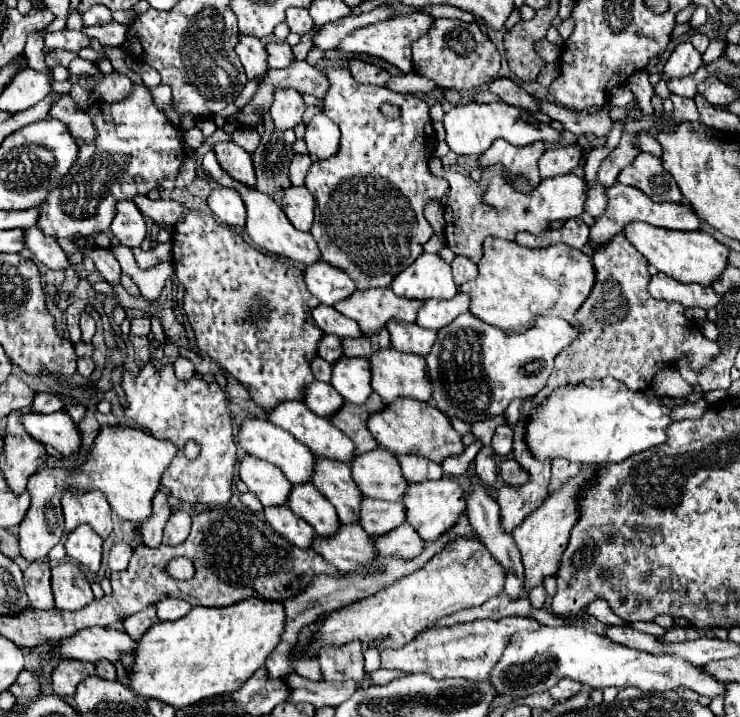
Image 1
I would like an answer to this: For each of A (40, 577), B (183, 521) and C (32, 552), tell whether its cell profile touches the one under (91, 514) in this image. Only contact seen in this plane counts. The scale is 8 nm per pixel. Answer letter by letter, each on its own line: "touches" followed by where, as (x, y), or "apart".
A: apart
B: apart
C: touches (83, 490)

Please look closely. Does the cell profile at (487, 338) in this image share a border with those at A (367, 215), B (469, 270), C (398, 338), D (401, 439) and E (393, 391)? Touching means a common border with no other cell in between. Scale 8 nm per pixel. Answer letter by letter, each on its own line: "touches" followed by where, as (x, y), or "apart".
A: apart
B: apart
C: touches (432, 346)
D: touches (439, 410)
E: touches (430, 379)

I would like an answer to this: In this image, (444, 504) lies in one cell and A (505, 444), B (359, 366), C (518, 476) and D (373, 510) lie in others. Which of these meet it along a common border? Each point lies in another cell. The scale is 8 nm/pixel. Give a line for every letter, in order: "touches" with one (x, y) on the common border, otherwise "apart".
A: apart
B: apart
C: apart
D: touches (405, 511)

